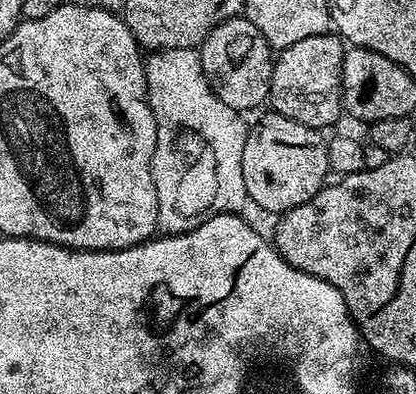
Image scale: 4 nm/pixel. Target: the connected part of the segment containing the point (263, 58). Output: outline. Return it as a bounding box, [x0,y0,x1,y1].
[199,18,275,113]

